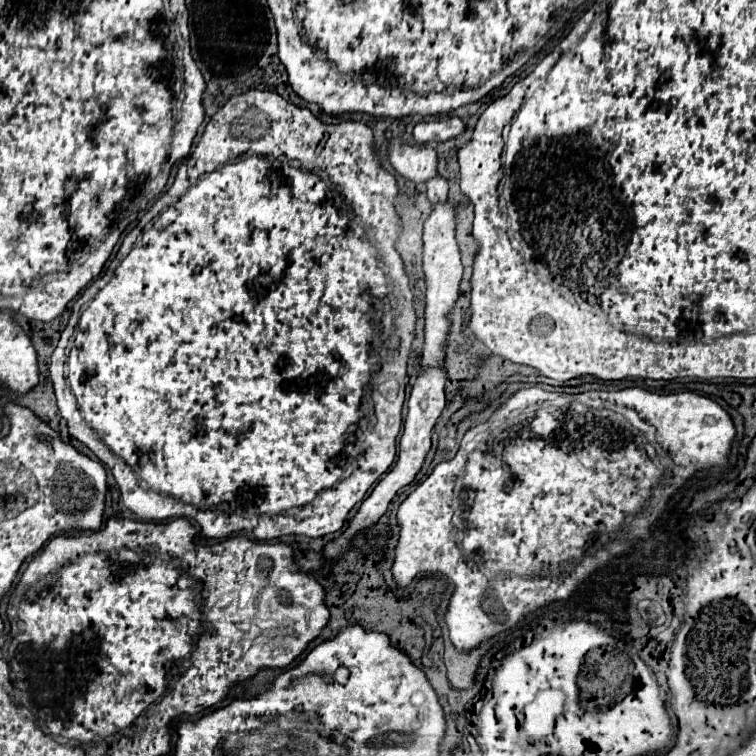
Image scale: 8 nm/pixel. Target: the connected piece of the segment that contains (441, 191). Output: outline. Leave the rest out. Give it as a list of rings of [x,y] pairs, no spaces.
[[[436,176],[436,178],[428,180],[426,188],[428,188],[428,200],[430,200],[432,206],[448,200],[448,182],[442,176]]]

